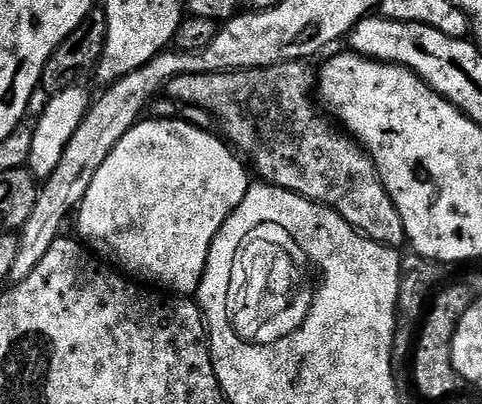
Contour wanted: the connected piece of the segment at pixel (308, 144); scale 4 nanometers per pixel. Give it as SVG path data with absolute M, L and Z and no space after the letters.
M295 60L275 66L259 66L257 70L227 70L225 74L189 74L173 78L168 84L168 90L171 90L169 93L175 99L182 98L183 107L195 106L213 121L215 118L221 137L239 155L248 159L253 173L257 177L259 174L263 183L291 190L301 198L335 210L349 226L353 226L363 238L371 242L395 248L405 247L407 240L404 220L400 220L400 212L396 204L392 204L392 196L388 196L374 161L351 135L339 129L320 109L316 101L316 74L306 66L309 65L305 61Z

